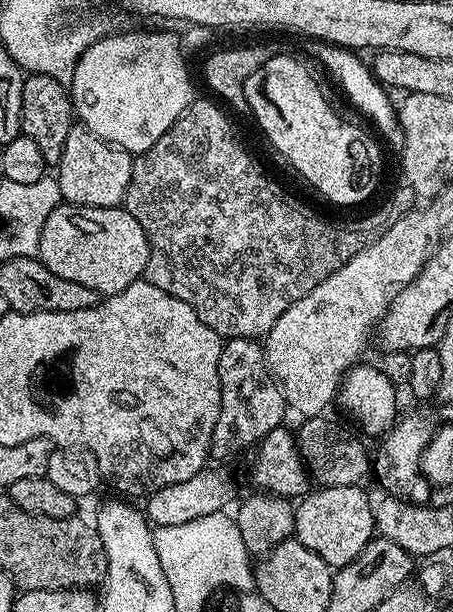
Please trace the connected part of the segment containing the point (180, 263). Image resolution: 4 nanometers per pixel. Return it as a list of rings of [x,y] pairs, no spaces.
[[[195,98],[189,109],[170,126],[168,133],[164,133],[164,137],[160,137],[160,141],[156,141],[156,145],[152,145],[152,149],[141,152],[135,158],[124,206],[127,211],[132,213],[132,217],[136,217],[136,221],[140,221],[140,229],[144,229],[144,233],[148,237],[150,256],[144,278],[152,285],[156,285],[156,289],[164,289],[164,293],[172,293],[172,297],[184,301],[184,305],[192,305],[196,317],[200,317],[200,321],[204,321],[204,325],[208,325],[208,329],[221,335],[223,340],[252,339],[265,336],[266,332],[272,329],[272,325],[276,325],[276,321],[280,321],[284,309],[288,309],[293,303],[300,301],[300,297],[312,293],[312,289],[316,289],[316,285],[320,285],[320,281],[332,277],[332,273],[336,273],[336,269],[340,269],[345,263],[352,261],[352,257],[356,257],[356,253],[360,253],[365,247],[372,245],[372,241],[376,241],[387,229],[396,225],[398,218],[408,214],[415,206],[416,196],[410,186],[401,185],[402,187],[396,188],[371,215],[362,215],[359,219],[350,220],[325,219],[324,216],[317,215],[308,204],[301,203],[292,192],[285,191],[272,176],[266,175],[265,169],[246,152],[245,145],[238,140],[238,135],[234,132],[229,117],[221,111],[223,108],[213,98],[210,99]]]

